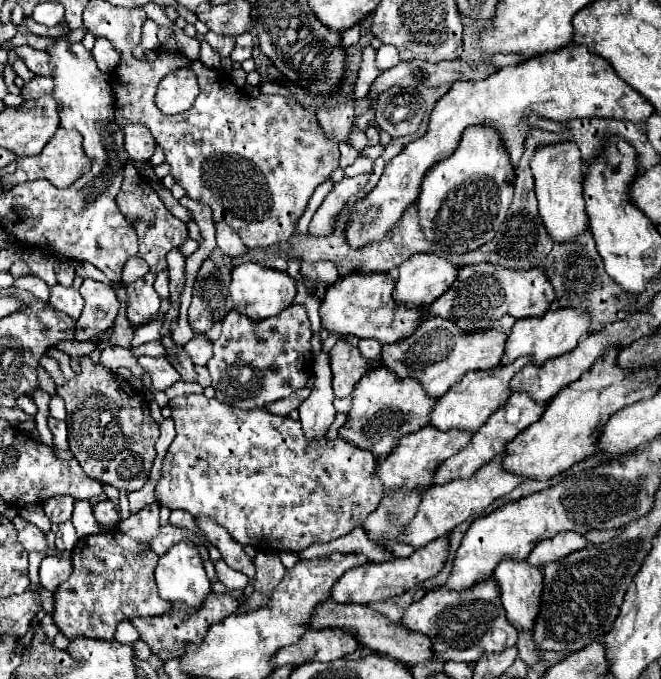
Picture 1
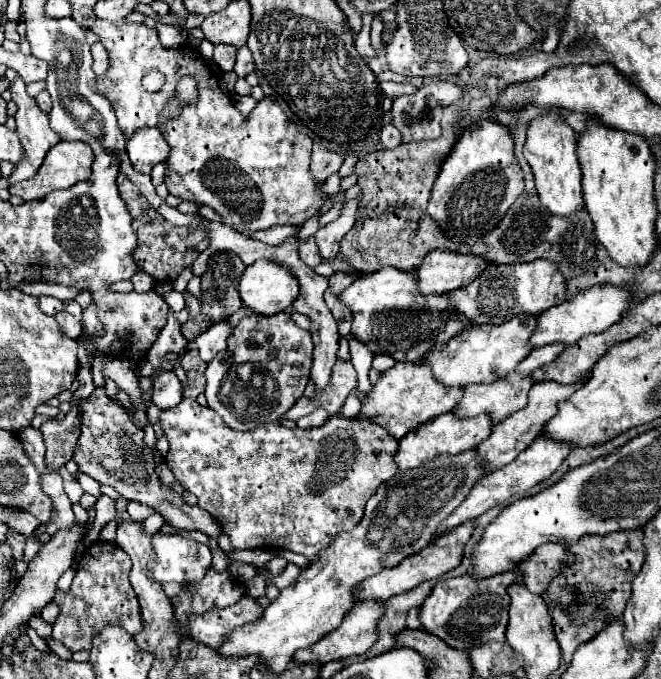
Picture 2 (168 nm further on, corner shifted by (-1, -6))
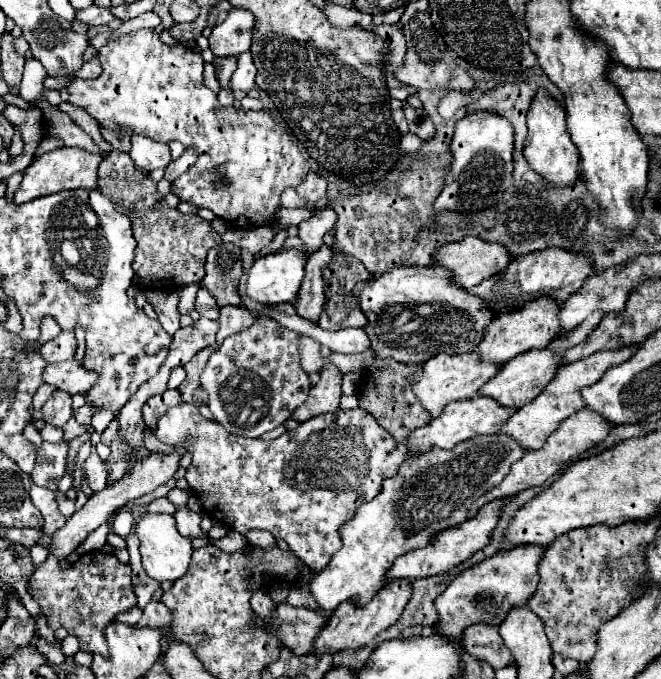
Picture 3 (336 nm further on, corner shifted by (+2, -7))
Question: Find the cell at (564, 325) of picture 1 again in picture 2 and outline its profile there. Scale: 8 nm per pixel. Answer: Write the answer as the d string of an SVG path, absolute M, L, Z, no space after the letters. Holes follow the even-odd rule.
M589 287L587 291L579 291L579 295L573 295L561 305L551 307L551 311L539 315L537 329L529 339L529 343L533 347L543 347L557 341L573 345L585 335L603 333L613 323L617 323L625 311L627 311L627 291L619 291L619 287Z

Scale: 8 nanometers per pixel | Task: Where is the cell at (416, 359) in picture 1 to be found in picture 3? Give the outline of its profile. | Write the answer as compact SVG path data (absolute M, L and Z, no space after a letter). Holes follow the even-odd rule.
M530 300L528 304L524 304L520 312L494 318L484 332L484 338L478 344L476 352L480 360L486 364L502 366L522 352L528 352L532 348L546 348L548 342L556 338L552 336L552 332L556 332L556 308L558 304L552 304L552 300Z

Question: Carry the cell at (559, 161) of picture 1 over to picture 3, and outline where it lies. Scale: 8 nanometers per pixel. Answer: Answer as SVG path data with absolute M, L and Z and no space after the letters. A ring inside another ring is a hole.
M540 92L540 96L536 96L536 100L532 102L532 108L528 110L528 136L524 142L524 156L528 160L528 166L554 188L566 188L580 176L578 150L566 130L566 110L546 92Z

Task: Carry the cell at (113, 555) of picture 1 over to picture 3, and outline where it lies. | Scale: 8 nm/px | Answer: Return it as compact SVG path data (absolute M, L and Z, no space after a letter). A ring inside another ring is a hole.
M94 550L84 554L70 568L60 568L58 560L48 556L32 574L32 596L40 604L52 630L66 628L70 636L80 640L80 650L96 654L104 652L104 628L116 620L118 614L136 606L136 594L130 586L132 570L114 554Z

